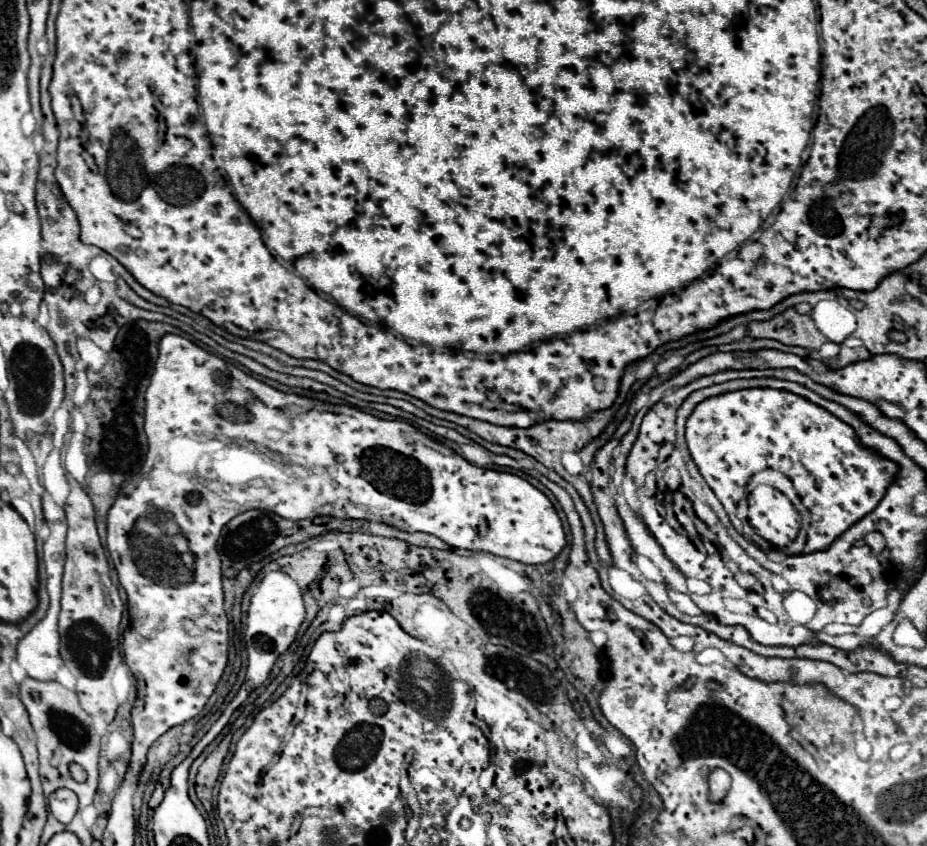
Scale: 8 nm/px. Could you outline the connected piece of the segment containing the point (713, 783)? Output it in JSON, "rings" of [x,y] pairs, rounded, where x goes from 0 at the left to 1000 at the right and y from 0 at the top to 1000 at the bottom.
{"rings":[[[779,908],[768,910],[764,917],[764,924],[766,924],[766,946],[770,946],[770,948],[779,946],[783,941],[783,936],[787,934],[787,917]]]}

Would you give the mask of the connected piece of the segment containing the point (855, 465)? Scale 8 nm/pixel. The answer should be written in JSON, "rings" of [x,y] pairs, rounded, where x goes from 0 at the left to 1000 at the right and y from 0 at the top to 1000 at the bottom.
{"rings":[[[833,459],[796,461],[755,475],[740,499],[740,522],[757,565],[779,593],[783,608],[787,610],[796,629],[800,629],[800,617],[794,612],[794,598],[803,586],[803,579],[807,577],[811,560],[824,553],[833,553],[848,560],[854,567],[859,582],[863,584],[867,598],[876,608],[869,652],[893,648],[921,617],[926,617],[936,605],[941,605],[951,591],[967,558],[964,546],[949,541],[936,530],[930,530],[923,520],[921,508],[910,499],[906,499],[902,492],[898,492],[889,482],[863,468],[857,468],[846,461],[833,461]]]}

